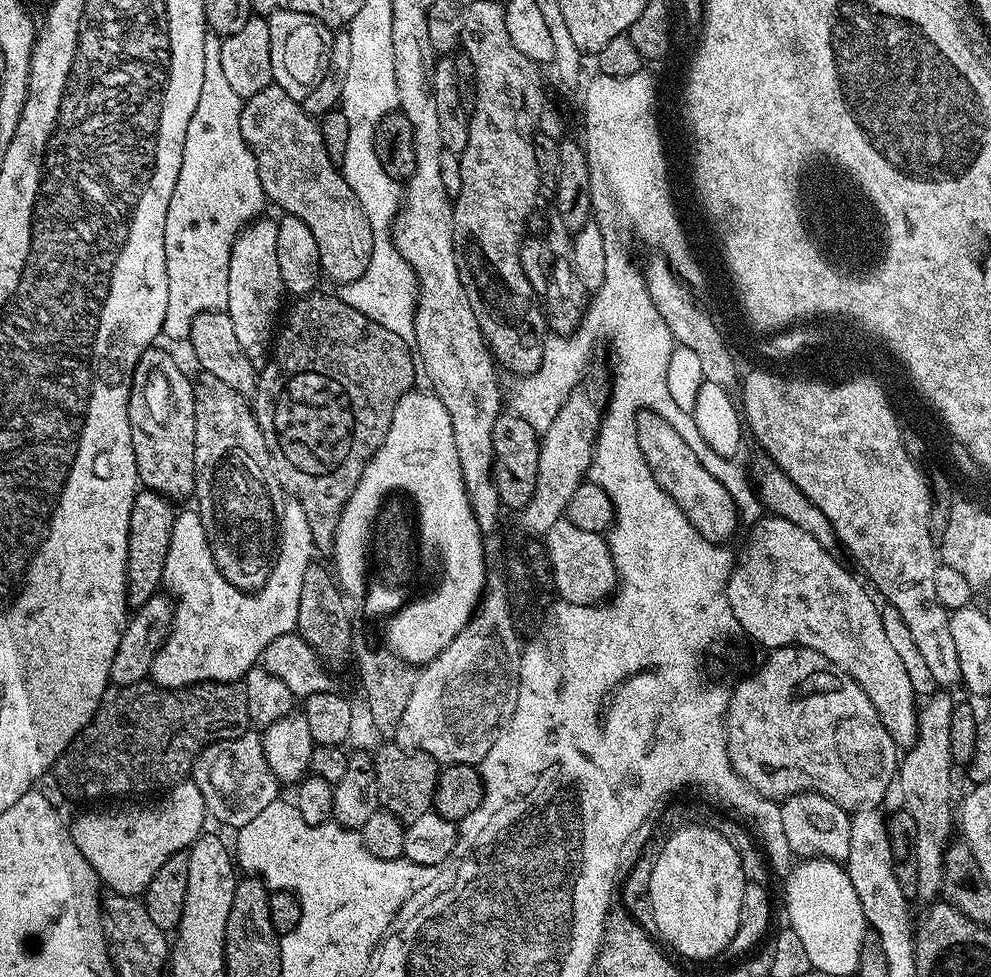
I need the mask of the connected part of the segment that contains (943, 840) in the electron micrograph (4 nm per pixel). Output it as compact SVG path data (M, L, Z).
M937 690L919 705L916 740L898 760L898 788L900 784L900 796L904 799L902 808L910 814L910 818L914 818L916 831L914 838L914 854L918 866L916 896L928 900L927 902L935 901L941 895L944 851L953 835L951 832L954 832L954 800L952 804L954 765L950 754L950 718L954 700L948 695L947 691Z

